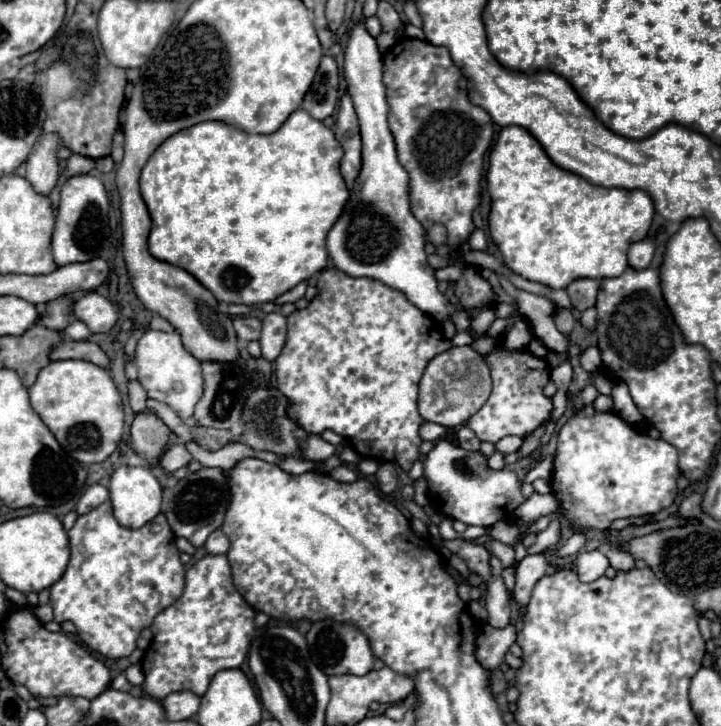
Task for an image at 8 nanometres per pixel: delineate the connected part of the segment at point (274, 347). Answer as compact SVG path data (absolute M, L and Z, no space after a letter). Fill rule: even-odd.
M271 312L263 318L263 328L261 328L261 356L269 362L273 362L279 352L283 350L285 344L285 336L287 336L287 320L283 314L279 312Z

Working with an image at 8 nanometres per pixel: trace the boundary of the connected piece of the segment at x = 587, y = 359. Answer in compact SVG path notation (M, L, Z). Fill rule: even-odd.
M589 346L589 348L585 348L585 350L581 352L579 360L581 360L583 370L587 370L587 372L595 372L595 370L601 366L601 360L599 360L599 348L597 348L597 346Z

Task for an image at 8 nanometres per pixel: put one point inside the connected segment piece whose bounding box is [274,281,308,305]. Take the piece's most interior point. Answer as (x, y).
(298, 292)

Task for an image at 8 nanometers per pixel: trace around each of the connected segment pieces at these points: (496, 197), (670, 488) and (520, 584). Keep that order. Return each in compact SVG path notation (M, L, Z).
M507 126L501 130L491 154L489 154L489 170L487 170L487 190L491 194L491 212L489 212L489 234L491 234L491 240L495 242L495 246L499 248L501 256L503 256L503 262L505 266L513 272L513 274L519 274L523 276L525 280L531 280L531 282L539 282L543 286L549 286L553 290L565 290L573 280L577 278L611 278L611 276L619 276L625 272L627 268L627 248L629 244L633 242L639 242L643 240L647 234L649 234L649 228L651 228L651 222L653 222L653 202L651 198L647 196L647 192L643 190L623 190L623 188L603 188L603 186L595 186L595 184L589 184L585 178L573 174L573 172L567 172L559 166L555 166L549 156L545 154L545 150L539 146L539 142L525 130L525 128L519 128L519 126Z
M587 406L579 414L573 414L559 432L555 470L551 476L553 496L561 502L565 516L571 520L573 528L607 530L617 518L629 516L651 516L673 504L677 496L677 450L661 438L651 438L635 432L625 420L615 414L599 414L593 406Z
M533 554L533 556L525 556L517 568L517 584L513 590L513 600L523 606L529 602L531 598L531 590L533 586L545 576L547 570L547 560L545 554Z

